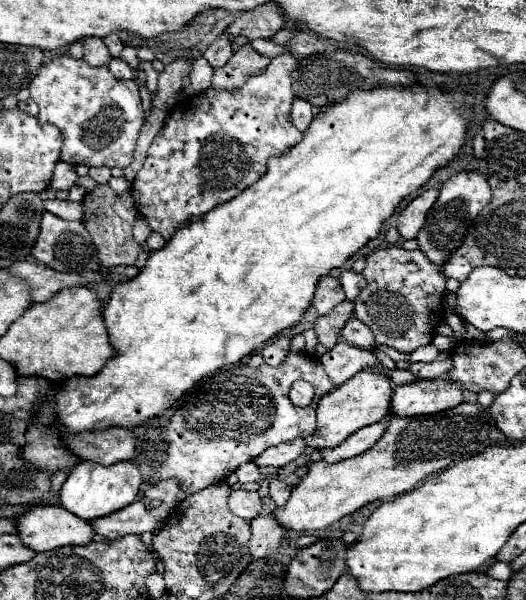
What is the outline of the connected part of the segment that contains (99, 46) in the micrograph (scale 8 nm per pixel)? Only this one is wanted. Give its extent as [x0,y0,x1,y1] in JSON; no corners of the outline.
[83,37,111,65]

